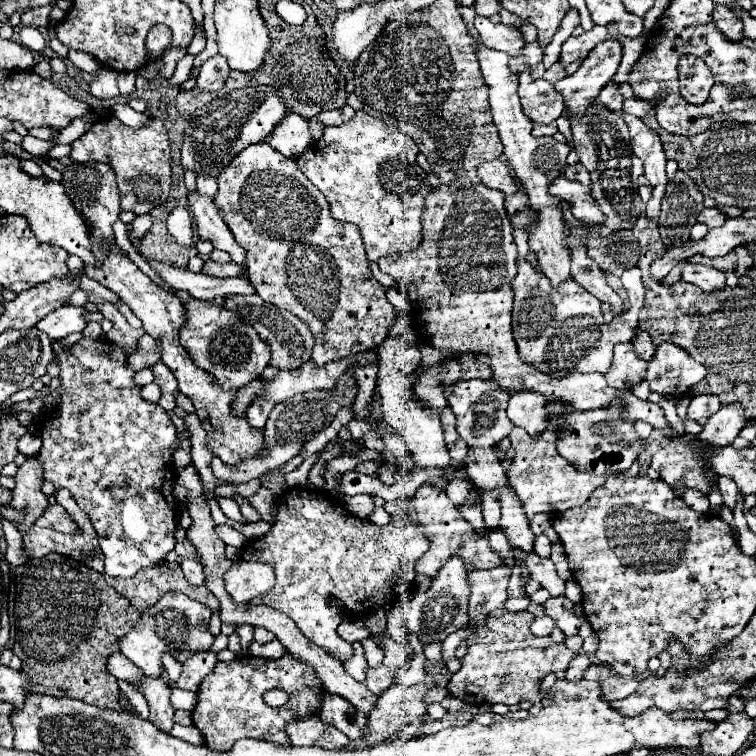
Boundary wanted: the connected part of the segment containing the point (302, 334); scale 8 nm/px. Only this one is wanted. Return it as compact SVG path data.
M251 294L251 296L227 296L223 300L223 308L233 310L235 316L239 316L239 320L251 324L259 332L259 338L269 346L269 352L271 352L271 362L269 364L271 366L275 366L279 370L295 370L303 362L307 362L311 358L311 348L313 348L315 336L307 328L307 324L303 324L303 320L299 320L291 312L283 312L281 308L275 308L273 304L267 304L257 294Z

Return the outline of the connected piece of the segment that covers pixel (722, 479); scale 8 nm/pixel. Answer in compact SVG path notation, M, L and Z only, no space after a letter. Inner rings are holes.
M719 476L719 490L721 490L721 496L723 496L723 502L733 508L735 506L735 496L739 492L737 484L733 480L727 480L727 476Z

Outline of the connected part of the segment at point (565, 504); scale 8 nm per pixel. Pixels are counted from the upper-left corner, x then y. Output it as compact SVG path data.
M547 402L547 416L549 416L549 426L543 434L539 436L529 436L523 432L523 428L513 428L509 434L511 446L515 450L513 462L507 470L507 486L519 496L519 502L523 504L525 516L531 518L535 514L547 514L547 516L559 516L561 512L581 506L595 488L603 486L603 482L609 476L595 476L587 472L579 472L575 466L567 464L563 456L559 456L555 444L559 440L559 426L563 424L563 418L559 418L557 412L567 412L573 410L571 404L567 402Z

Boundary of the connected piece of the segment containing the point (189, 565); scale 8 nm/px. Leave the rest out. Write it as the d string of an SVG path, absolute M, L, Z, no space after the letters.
M183 558L181 560L181 570L185 574L185 578L191 582L191 584L203 584L205 576L203 576L203 566L201 566L201 560L199 558Z

